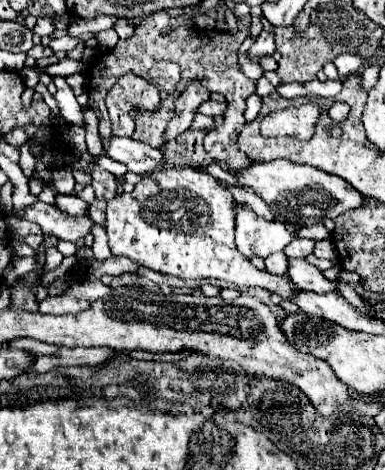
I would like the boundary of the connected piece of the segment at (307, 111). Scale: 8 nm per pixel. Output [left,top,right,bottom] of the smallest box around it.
[260,104,319,140]

